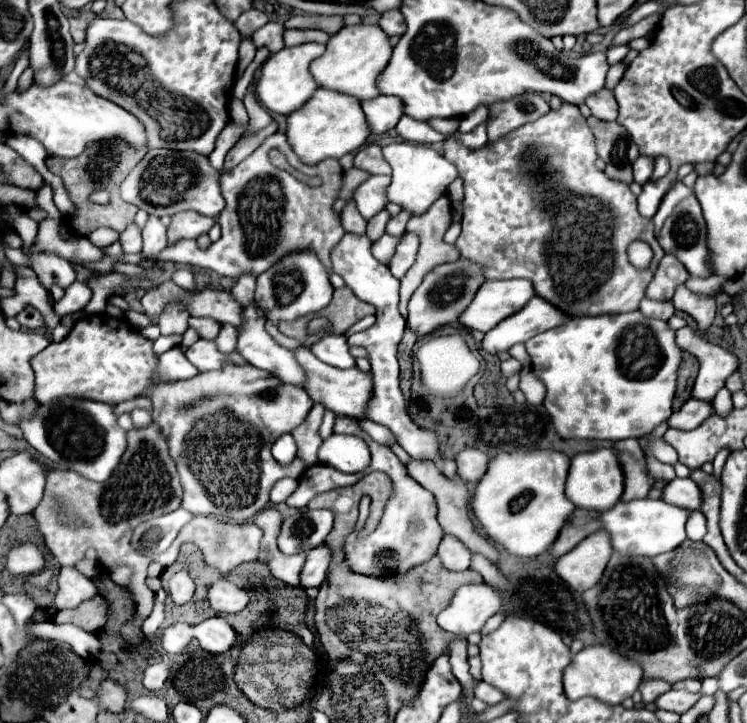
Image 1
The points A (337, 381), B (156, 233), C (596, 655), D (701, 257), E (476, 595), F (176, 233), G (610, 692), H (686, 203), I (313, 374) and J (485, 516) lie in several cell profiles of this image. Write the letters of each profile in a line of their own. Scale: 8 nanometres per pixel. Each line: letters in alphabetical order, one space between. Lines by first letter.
A I
B
C G
D H
E
F
J

